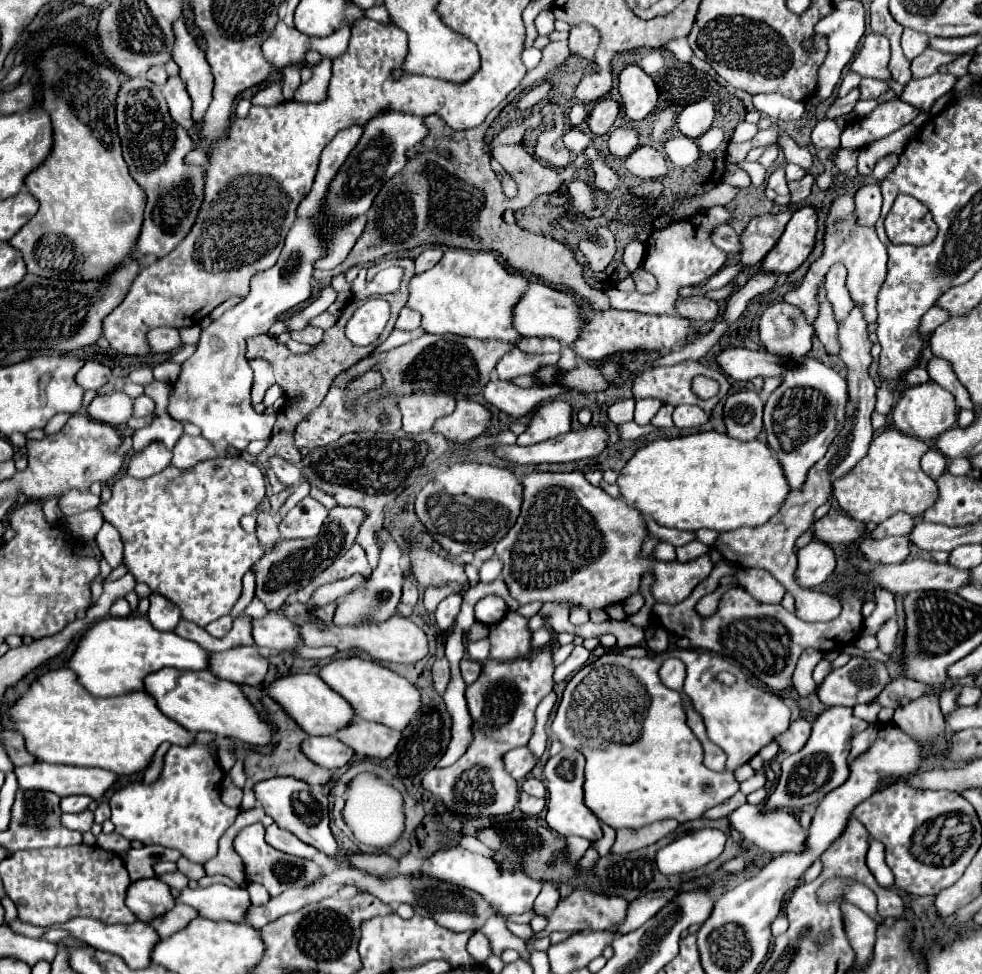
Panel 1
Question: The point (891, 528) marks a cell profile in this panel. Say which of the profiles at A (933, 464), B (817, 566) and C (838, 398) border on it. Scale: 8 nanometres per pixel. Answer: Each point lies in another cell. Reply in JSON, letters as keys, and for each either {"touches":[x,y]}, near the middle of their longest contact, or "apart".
{"A":"apart","B":"apart","C":"apart"}

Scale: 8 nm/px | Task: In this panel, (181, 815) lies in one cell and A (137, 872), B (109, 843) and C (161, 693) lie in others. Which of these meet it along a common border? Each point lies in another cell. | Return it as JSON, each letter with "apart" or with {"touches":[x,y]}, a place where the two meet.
{"A":{"touches":[165,846]},"B":{"touches":[122,835]},"C":{"touches":[206,731]}}

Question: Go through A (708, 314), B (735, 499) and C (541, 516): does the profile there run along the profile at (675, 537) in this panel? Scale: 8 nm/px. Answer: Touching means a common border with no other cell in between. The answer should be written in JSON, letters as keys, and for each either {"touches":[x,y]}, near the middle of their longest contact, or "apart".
{"A":"apart","B":{"touches":[670,528]},"C":{"touches":[647,527]}}

